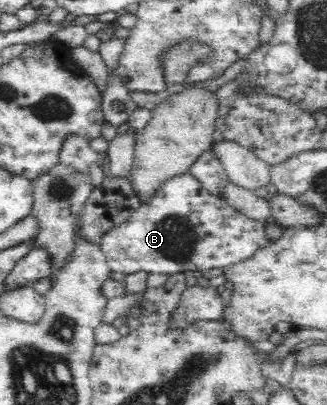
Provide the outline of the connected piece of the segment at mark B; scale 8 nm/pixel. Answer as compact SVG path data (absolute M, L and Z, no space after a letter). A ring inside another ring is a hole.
M190 173L174 176L163 183L155 196L141 204L128 222L109 229L100 240L100 250L106 257L107 265L113 272L125 275L145 272L149 274L171 275L178 273L201 273L211 269L223 269L239 261L248 260L253 254L267 249L273 244L265 234L266 224L240 214L221 198L203 188Z

